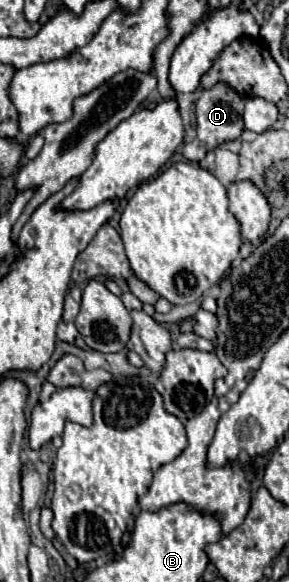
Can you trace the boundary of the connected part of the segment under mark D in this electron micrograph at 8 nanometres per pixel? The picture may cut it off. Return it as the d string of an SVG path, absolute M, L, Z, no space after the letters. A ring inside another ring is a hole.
M217 83L213 89L205 89L197 101L197 139L191 143L185 143L181 149L181 155L197 163L205 157L207 151L215 149L219 143L237 139L243 131L243 117L241 117L243 105L245 105L245 97L233 91L225 83Z

